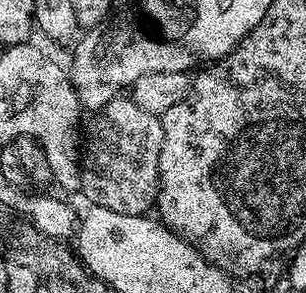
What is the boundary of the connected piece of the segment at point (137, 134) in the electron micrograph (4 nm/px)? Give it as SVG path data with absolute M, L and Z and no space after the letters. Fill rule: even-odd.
M119 95L113 101L97 110L84 129L84 152L82 154L81 196L87 197L90 205L108 207L108 211L120 211L120 215L149 214L158 204L158 184L160 183L160 151L164 147L164 127L159 114L144 111L132 99L125 101Z

